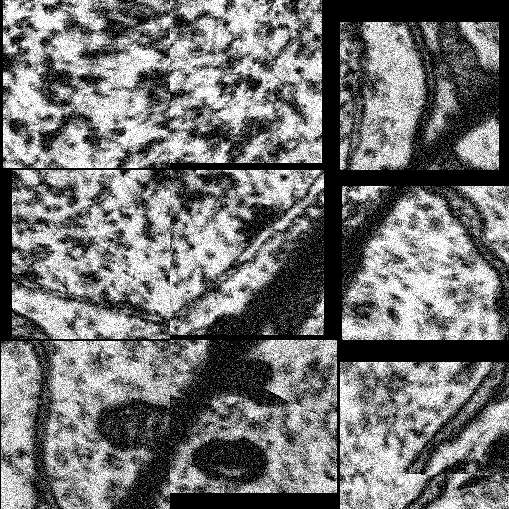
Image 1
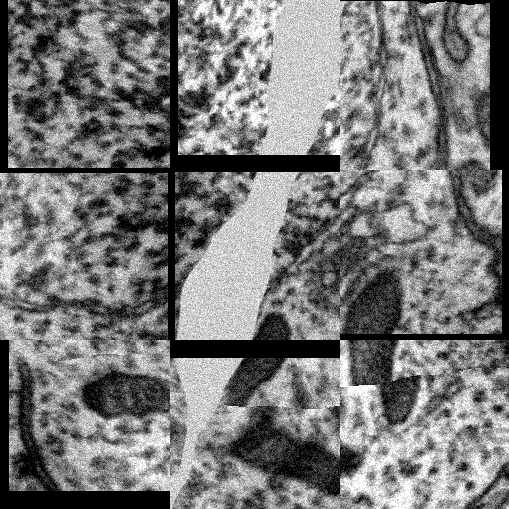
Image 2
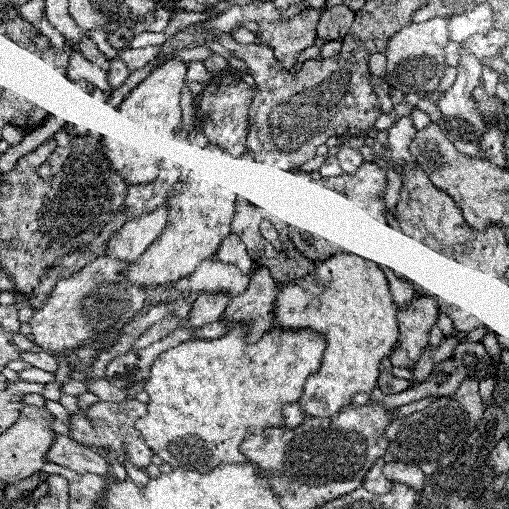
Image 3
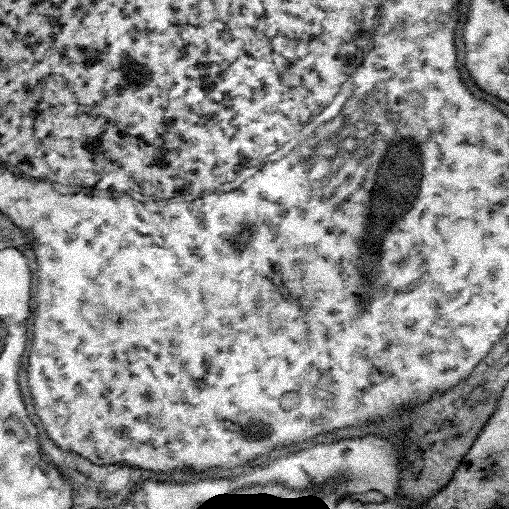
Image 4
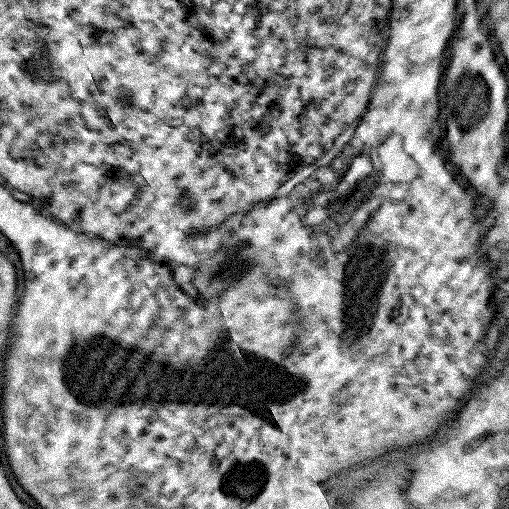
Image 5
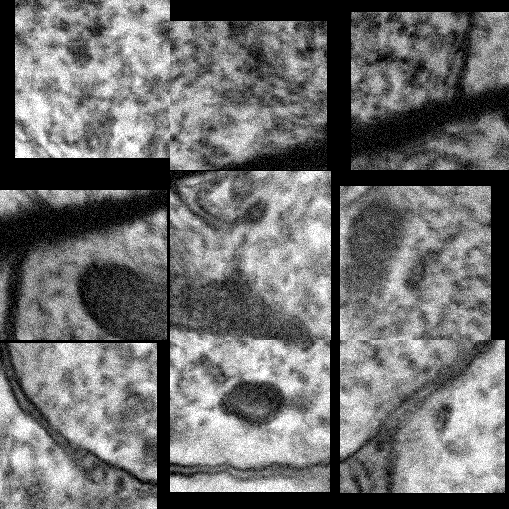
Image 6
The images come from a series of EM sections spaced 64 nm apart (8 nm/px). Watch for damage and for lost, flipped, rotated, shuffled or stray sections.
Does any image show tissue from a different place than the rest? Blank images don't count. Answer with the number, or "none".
3

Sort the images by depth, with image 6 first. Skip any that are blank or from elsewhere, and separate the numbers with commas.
6, 5, 1, 2, 4

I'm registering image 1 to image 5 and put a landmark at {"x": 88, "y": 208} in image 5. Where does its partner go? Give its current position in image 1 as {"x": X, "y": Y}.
{"x": 69, "y": 276}

